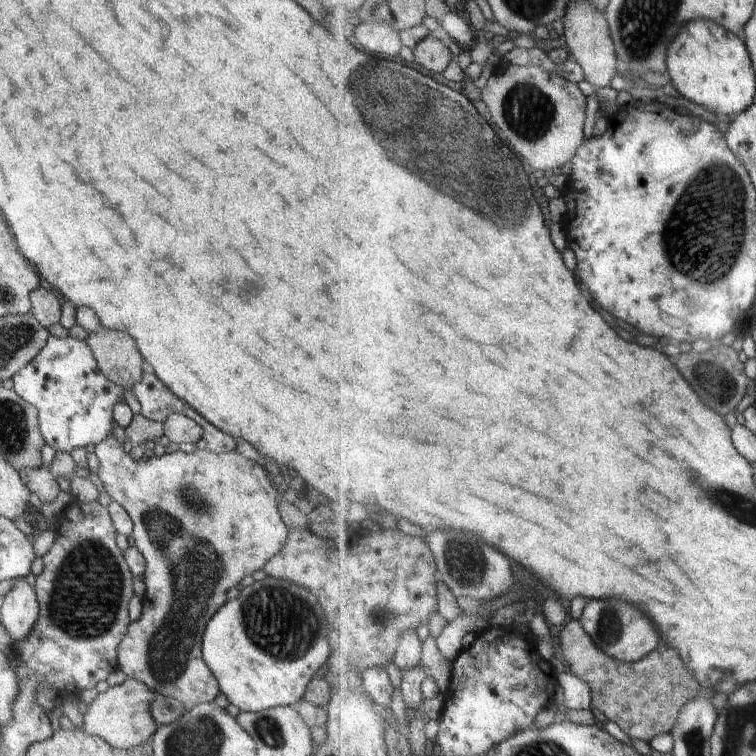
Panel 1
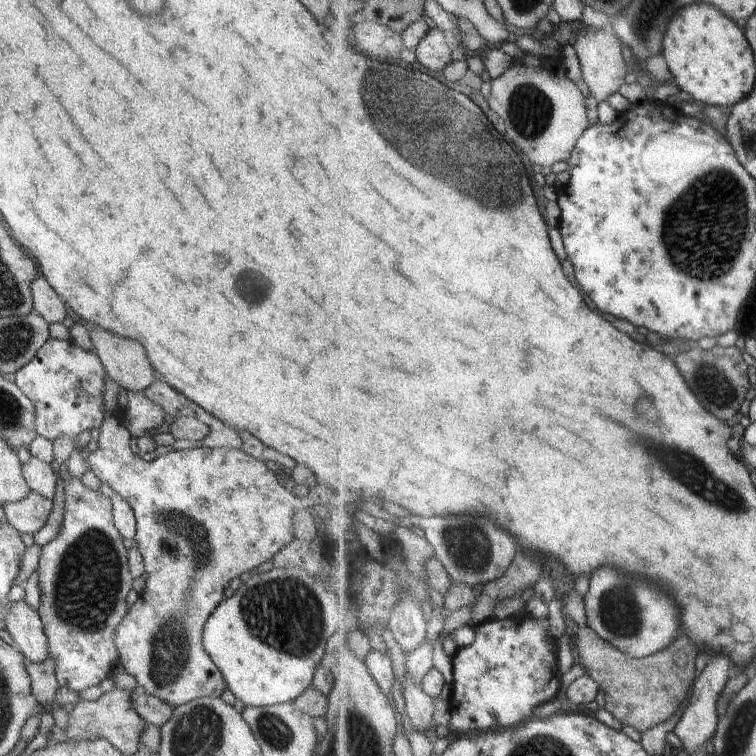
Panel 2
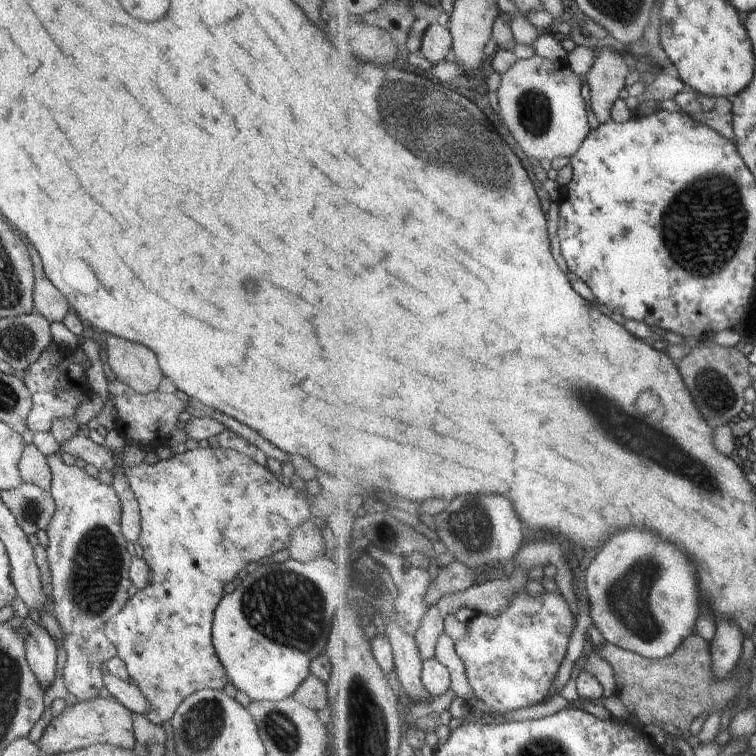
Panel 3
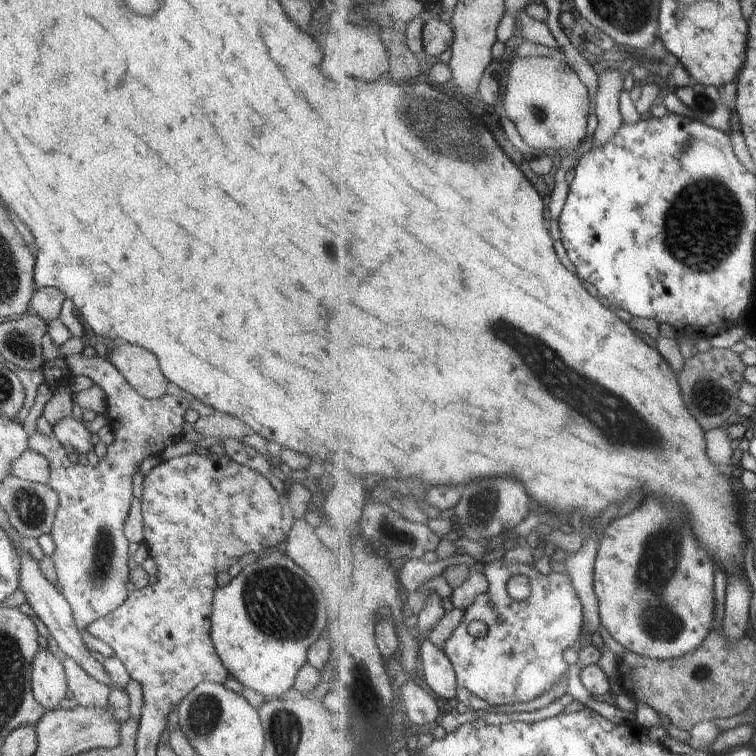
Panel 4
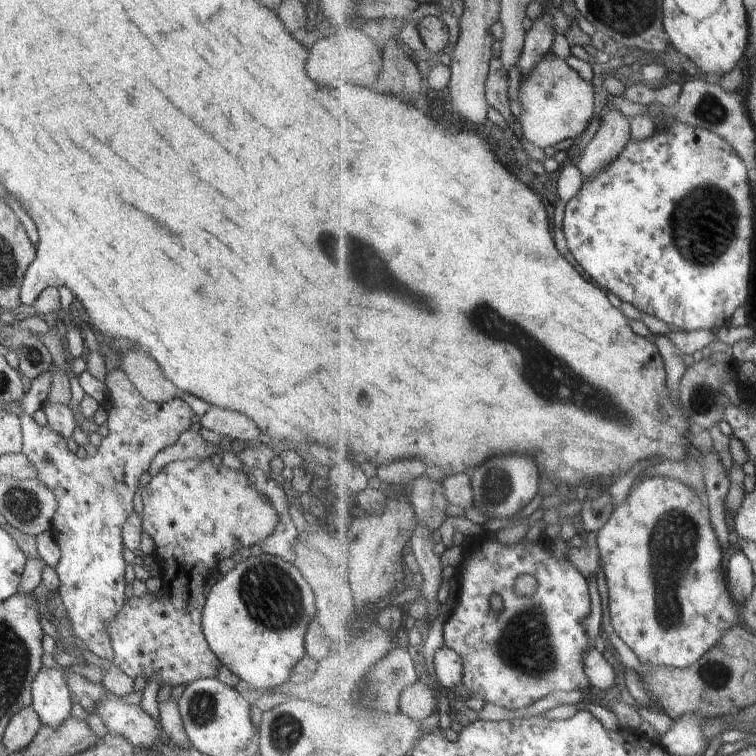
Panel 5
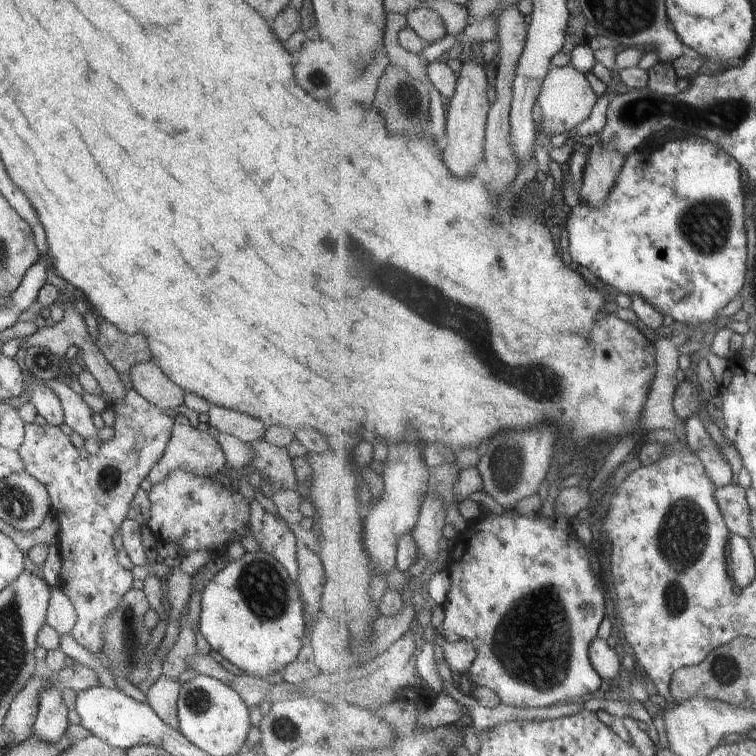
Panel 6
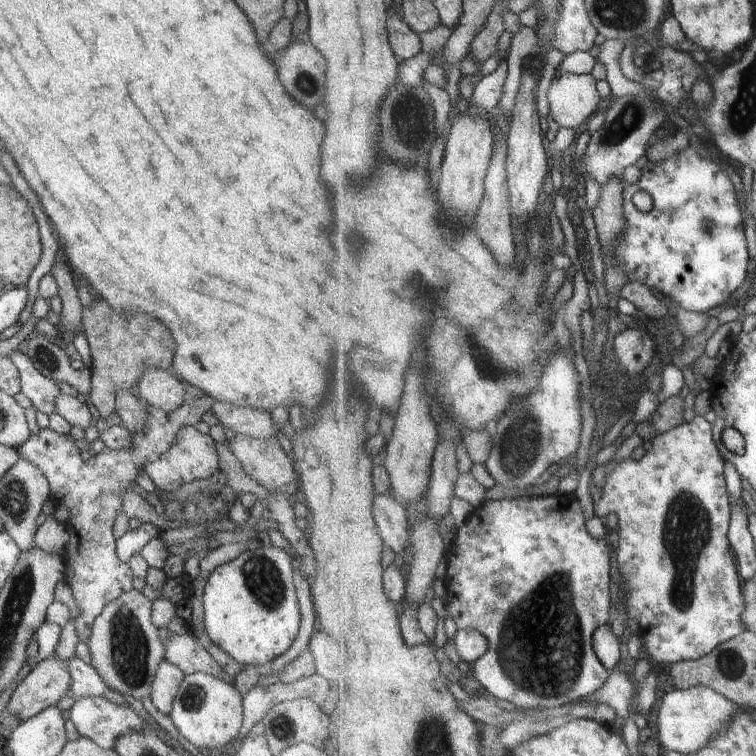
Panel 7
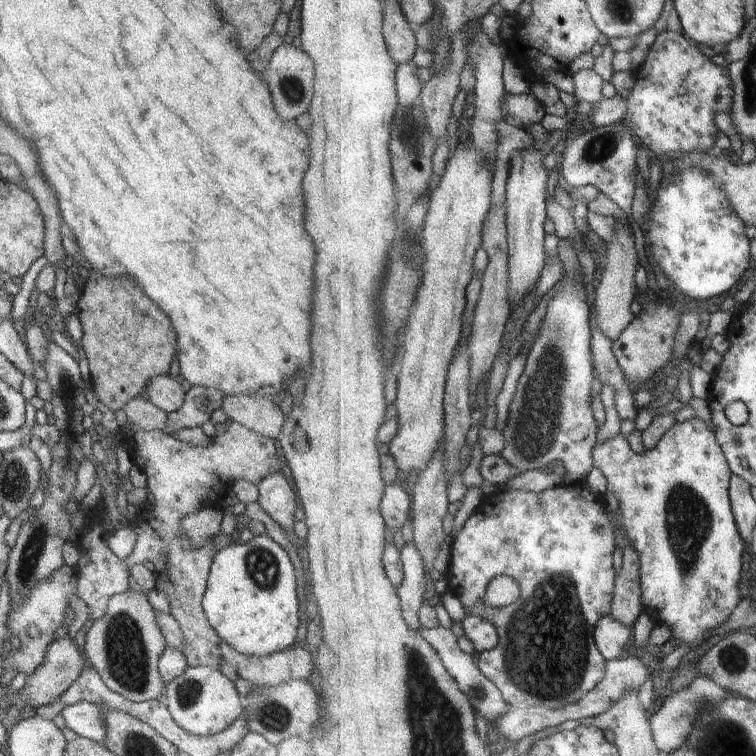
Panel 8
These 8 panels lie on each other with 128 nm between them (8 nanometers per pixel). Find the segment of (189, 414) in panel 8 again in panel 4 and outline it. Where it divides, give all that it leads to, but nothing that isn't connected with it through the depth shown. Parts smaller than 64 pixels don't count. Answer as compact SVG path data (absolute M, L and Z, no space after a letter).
M82 352L66 355L64 357L68 370L72 376L84 375L93 380L93 384L99 386L105 394L107 404L106 418L114 434L113 442L107 446L107 456L99 461L98 466L74 465L68 459L68 453L58 442L55 436L46 437L40 432L29 438L28 449L38 451L49 462L48 485L56 492L59 498L55 519L49 535L55 544L54 554L51 556L57 572L56 590L67 600L71 606L72 616L78 632L80 632L84 646L94 649L109 657L115 654L102 639L94 637L87 629L94 620L105 617L113 610L124 604L129 591L126 583L129 581L128 569L128 539L123 535L123 526L129 513L129 508L134 496L132 495L132 473L136 466L140 466L147 456L160 456L171 444L179 442L183 437L182 424L184 414L191 407L188 399L175 395L164 395L160 398L147 399L140 396L130 386L130 383L122 376L122 373L110 362L97 355L86 357Z

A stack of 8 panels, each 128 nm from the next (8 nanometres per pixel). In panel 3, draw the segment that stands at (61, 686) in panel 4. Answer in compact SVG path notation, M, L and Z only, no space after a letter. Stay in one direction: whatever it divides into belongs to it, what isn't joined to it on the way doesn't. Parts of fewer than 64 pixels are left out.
M30 617L22 620L24 626L25 655L29 667L38 682L48 688L56 672L56 650L53 638L48 631L37 625Z

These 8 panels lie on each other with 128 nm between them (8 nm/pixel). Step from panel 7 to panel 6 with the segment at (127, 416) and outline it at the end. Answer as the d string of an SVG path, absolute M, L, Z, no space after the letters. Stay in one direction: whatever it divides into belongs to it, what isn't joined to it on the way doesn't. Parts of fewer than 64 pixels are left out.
M67 299L66 305L64 306L65 308L63 309L64 317L60 322L54 323L53 327L40 325L39 329L36 330L34 334L21 338L19 346L28 349L42 348L44 351L47 351L51 357L53 357L53 364L58 365L60 359L64 358L67 348L70 348L70 346L74 344L74 346L77 346L80 350L78 359L84 369L90 371L90 374L94 376L103 392L109 396L110 405L116 406L125 397L127 390L124 387L124 383L120 380L119 372L112 366L112 364L110 364L110 362L108 362L108 360L106 360L106 357L97 347L97 343L92 341L93 339L88 333L84 318L76 312L74 309L74 303L74 300Z

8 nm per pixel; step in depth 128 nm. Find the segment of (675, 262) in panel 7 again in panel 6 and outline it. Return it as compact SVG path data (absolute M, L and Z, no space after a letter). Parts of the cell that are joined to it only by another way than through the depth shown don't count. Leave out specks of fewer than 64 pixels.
M689 135L683 140L668 141L656 150L644 148L631 152L627 156L626 164L609 199L601 205L582 201L572 208L568 216L567 230L570 234L569 252L575 263L590 269L605 283L615 286L627 295L638 294L649 300L663 316L673 316L685 325L699 325L700 322L716 320L738 294L744 290L748 280L748 230L746 230L746 194L744 194L744 180L742 180L742 166L726 149L720 148L714 141L701 136Z

